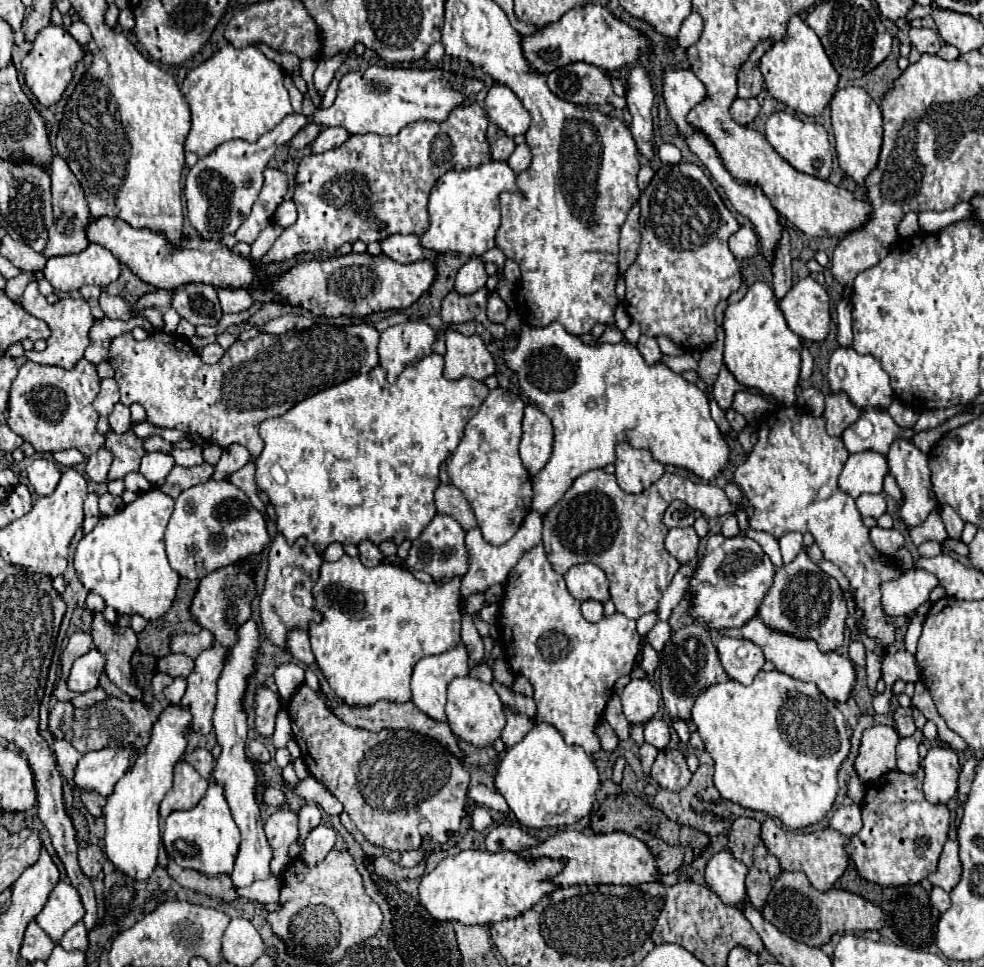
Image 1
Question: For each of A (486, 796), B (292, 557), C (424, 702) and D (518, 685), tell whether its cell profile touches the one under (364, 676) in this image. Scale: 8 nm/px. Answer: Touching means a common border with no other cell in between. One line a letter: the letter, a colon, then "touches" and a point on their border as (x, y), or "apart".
A: apart
B: touches (314, 599)
C: touches (421, 659)
D: apart

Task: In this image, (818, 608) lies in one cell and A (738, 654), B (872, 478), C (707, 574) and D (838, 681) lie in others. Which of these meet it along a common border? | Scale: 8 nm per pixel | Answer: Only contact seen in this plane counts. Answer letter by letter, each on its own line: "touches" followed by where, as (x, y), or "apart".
A: apart
B: apart
C: touches (767, 591)
D: touches (794, 636)

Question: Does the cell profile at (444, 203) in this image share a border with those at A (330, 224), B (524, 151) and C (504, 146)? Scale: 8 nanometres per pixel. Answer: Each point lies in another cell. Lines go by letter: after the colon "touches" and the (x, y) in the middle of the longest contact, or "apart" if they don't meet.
A: touches (438, 179)
B: touches (511, 168)
C: touches (499, 159)

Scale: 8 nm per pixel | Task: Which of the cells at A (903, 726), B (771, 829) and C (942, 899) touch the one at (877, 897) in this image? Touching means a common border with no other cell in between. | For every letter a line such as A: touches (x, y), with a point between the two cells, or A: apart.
A: apart
B: touches (842, 874)
C: touches (932, 904)

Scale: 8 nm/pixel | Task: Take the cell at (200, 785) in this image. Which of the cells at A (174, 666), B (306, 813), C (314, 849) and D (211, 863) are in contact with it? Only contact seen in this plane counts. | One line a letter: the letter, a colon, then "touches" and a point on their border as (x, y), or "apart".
A: apart
B: apart
C: apart
D: touches (190, 808)

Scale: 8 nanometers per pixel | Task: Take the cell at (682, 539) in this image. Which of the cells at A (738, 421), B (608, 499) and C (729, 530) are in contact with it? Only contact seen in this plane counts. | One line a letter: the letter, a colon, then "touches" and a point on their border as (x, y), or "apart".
A: apart
B: touches (668, 550)
C: apart

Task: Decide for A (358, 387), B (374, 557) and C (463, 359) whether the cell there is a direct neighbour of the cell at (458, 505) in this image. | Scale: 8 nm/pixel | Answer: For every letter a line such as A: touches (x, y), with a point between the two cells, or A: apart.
A: touches (434, 500)
B: apart
C: apart

